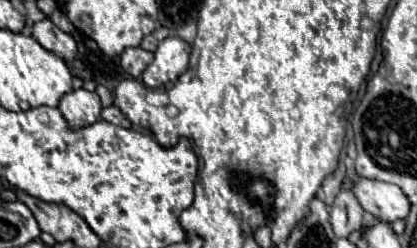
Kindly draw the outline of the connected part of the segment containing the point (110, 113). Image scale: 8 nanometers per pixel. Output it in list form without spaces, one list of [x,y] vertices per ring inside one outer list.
[[[107,106],[107,108],[103,108],[101,118],[107,120],[107,122],[111,122],[111,124],[115,124],[115,126],[123,126],[123,128],[127,129],[131,128],[131,122],[127,120],[127,116],[125,116],[117,106]]]

